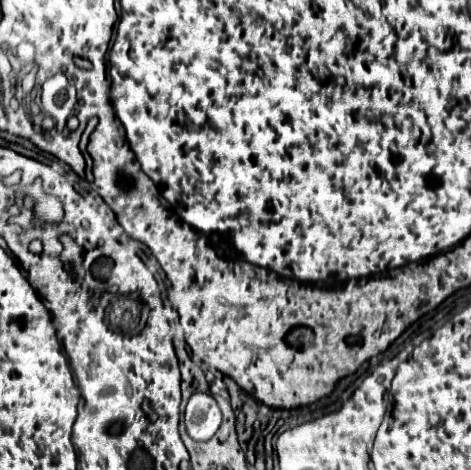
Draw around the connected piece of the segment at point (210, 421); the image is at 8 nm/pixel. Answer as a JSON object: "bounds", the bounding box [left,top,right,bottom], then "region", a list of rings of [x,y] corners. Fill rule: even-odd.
{"bounds":[184,392,222,440],"region":[[[194,392],[186,404],[184,424],[194,440],[210,440],[222,424],[222,412],[210,394]]]}

